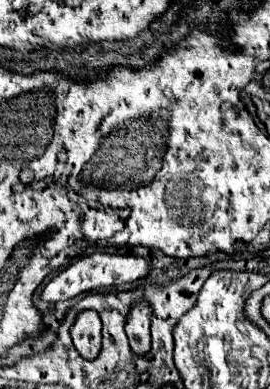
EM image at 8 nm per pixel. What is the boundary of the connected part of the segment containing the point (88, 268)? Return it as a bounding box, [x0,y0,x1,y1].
[41,253,149,303]

